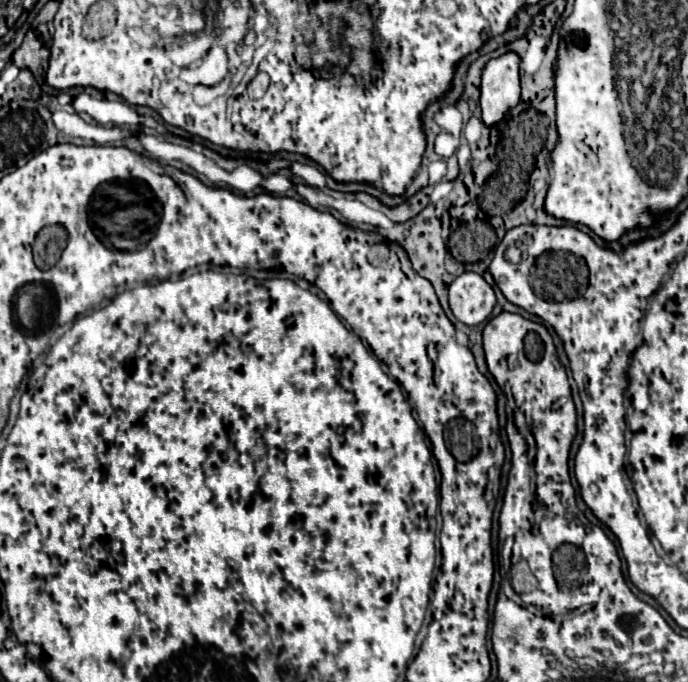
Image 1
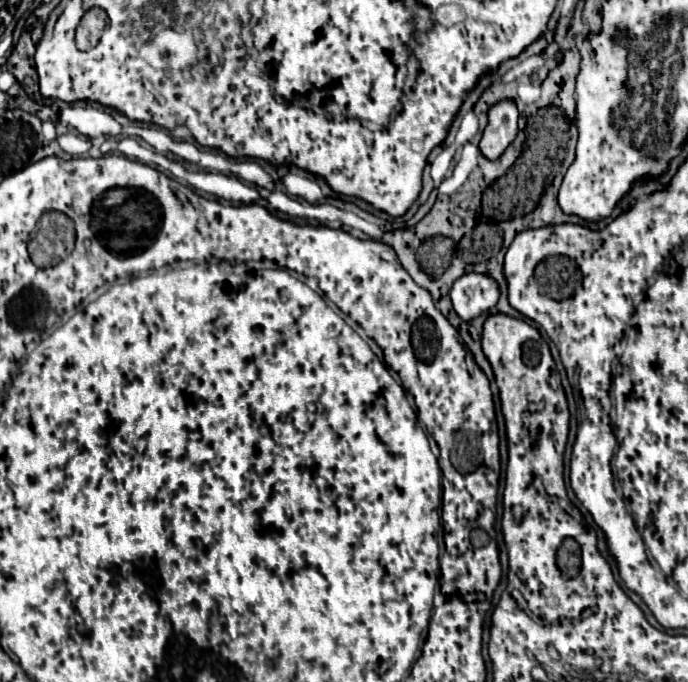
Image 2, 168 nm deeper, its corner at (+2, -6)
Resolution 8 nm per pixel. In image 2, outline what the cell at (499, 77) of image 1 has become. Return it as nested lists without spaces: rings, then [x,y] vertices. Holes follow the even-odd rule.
[[[498,100],[488,110],[488,126],[482,132],[480,150],[486,158],[496,160],[518,134],[518,108],[514,100]]]

